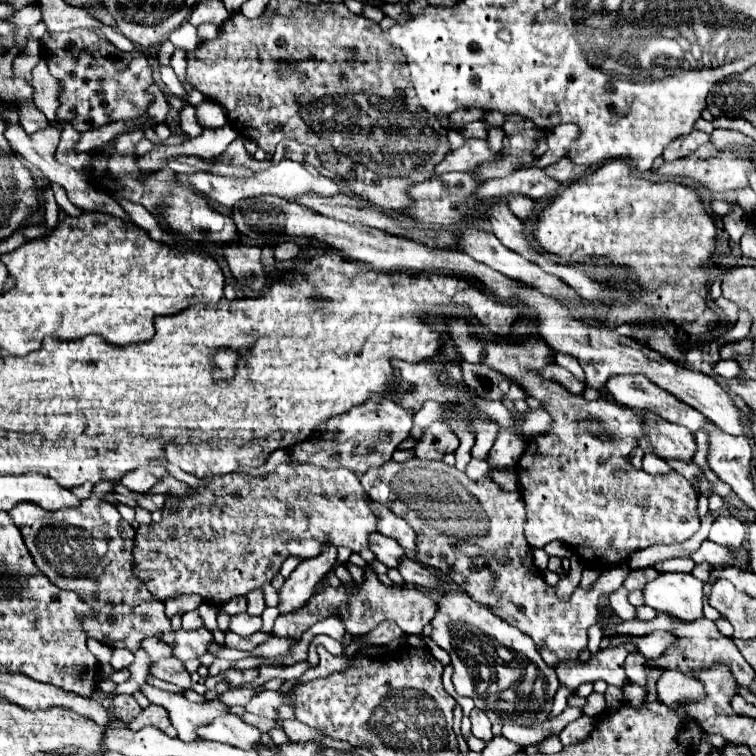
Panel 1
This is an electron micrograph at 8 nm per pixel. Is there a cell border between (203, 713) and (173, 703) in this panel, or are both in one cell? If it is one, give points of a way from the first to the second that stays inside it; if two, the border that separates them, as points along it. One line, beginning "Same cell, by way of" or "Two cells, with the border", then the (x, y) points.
Same cell, by way of (188, 714)

